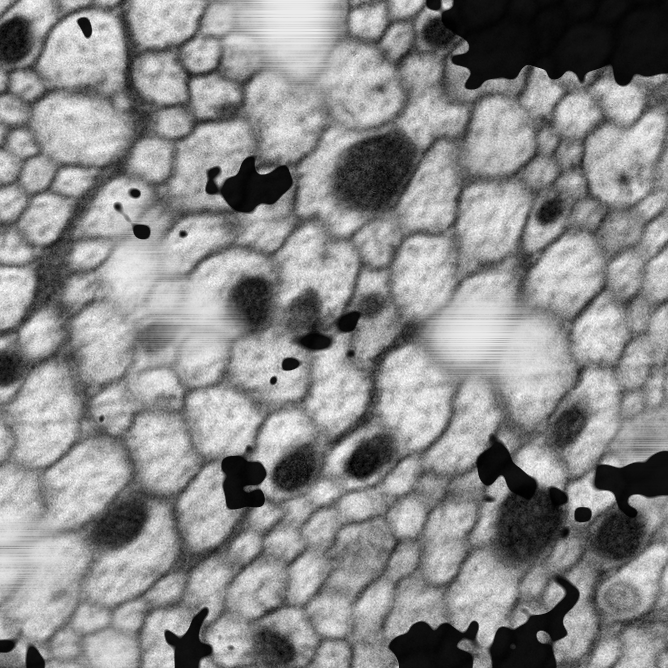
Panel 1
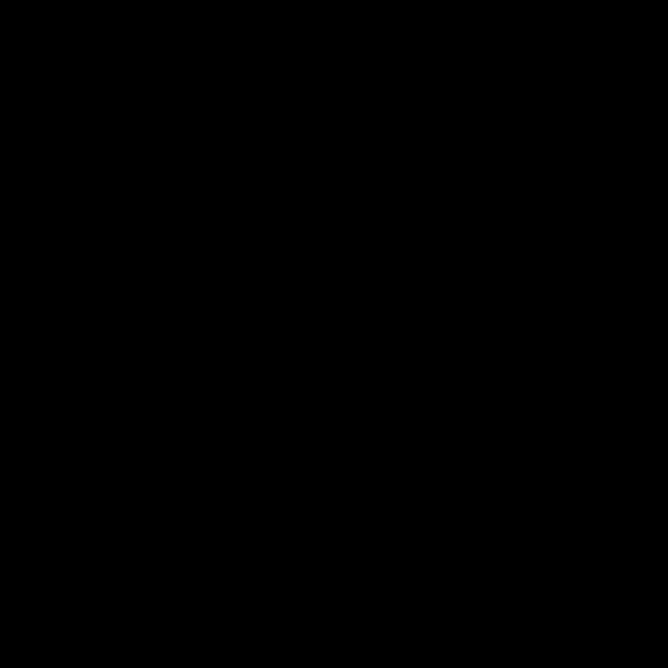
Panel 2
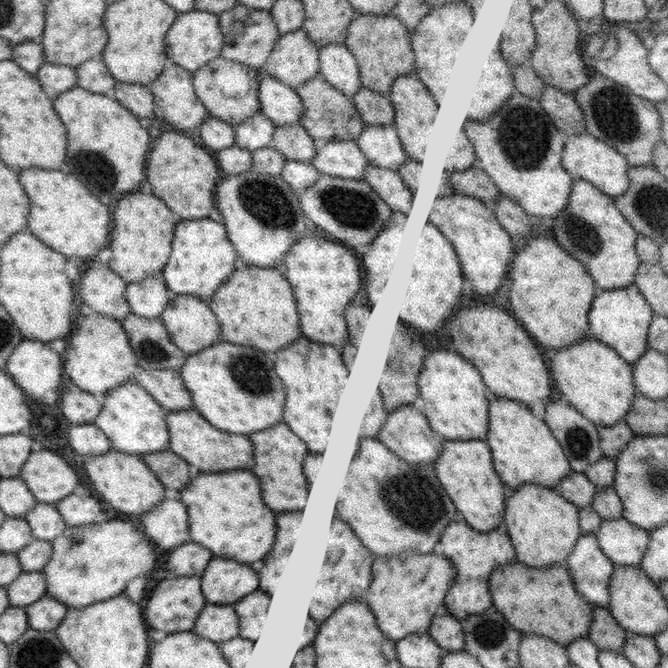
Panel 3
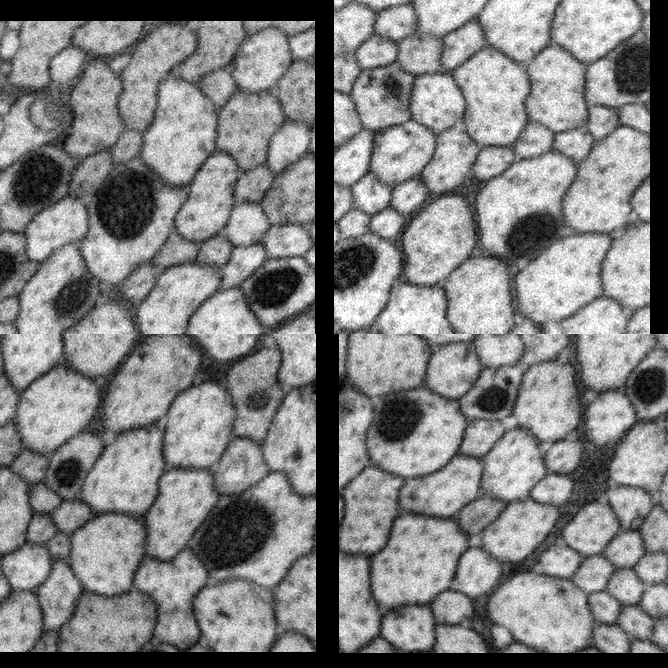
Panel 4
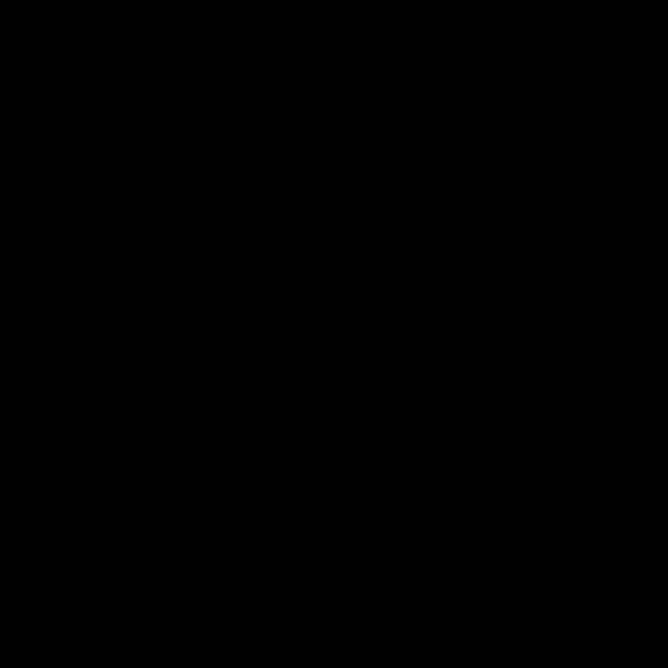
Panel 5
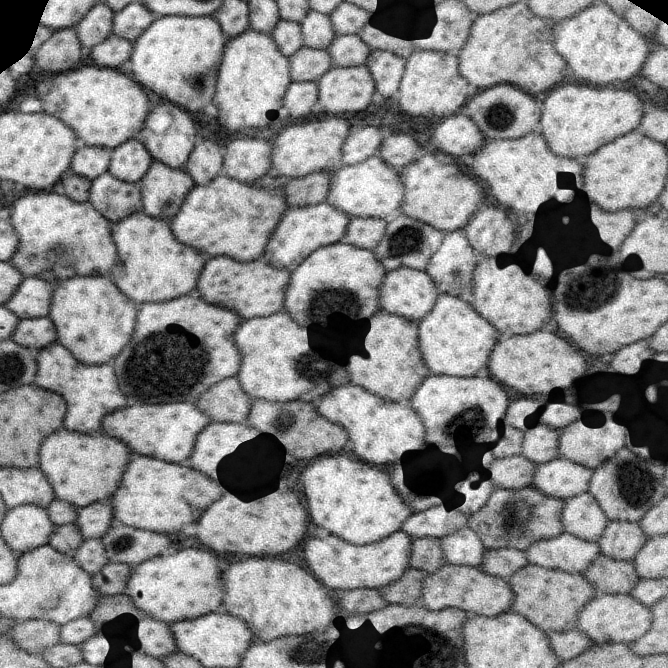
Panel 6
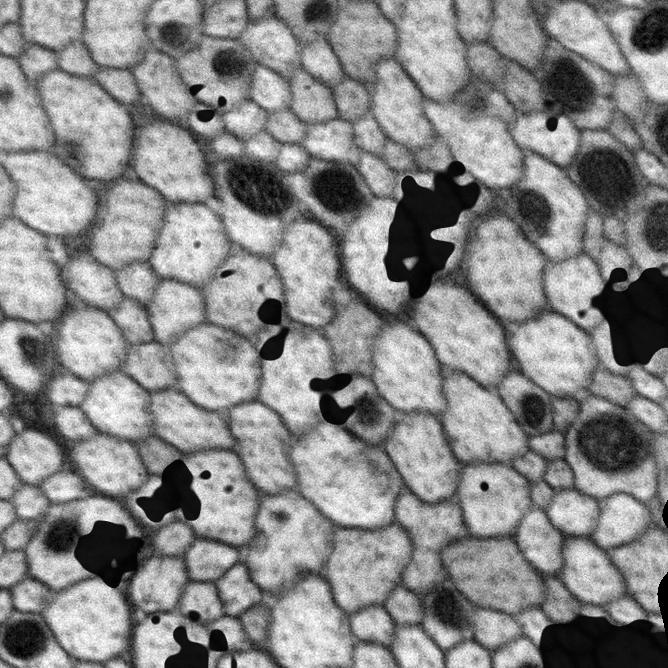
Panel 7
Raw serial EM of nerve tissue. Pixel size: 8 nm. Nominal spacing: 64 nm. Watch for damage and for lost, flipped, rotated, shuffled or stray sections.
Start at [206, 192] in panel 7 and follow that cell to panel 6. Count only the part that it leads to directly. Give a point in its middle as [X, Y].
[538, 364]

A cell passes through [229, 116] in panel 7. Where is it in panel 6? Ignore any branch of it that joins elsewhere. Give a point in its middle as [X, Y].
[539, 445]

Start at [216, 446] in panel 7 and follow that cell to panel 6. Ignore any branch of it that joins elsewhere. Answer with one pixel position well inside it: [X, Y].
[299, 231]

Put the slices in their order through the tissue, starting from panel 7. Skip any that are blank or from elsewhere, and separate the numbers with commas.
7, 3, 4, 1, 6

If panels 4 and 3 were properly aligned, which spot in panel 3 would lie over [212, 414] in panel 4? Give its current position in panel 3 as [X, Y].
[434, 380]

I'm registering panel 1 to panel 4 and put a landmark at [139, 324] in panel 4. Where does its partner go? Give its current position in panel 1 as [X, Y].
[503, 401]

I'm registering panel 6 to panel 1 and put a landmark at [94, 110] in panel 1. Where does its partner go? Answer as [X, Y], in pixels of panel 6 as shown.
[224, 90]

